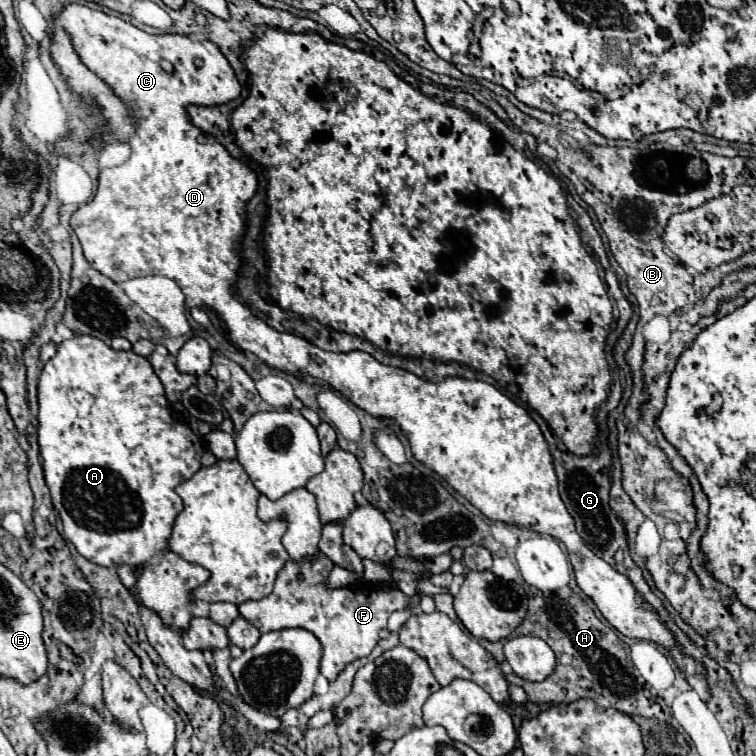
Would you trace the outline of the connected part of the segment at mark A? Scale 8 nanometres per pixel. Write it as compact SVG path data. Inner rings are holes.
M76 333L72 339L66 339L56 345L56 355L44 365L44 369L38 377L38 417L36 419L38 419L38 443L40 443L40 455L42 455L42 469L44 469L46 485L52 495L52 505L64 523L64 537L78 549L78 553L92 563L117 569L122 563L144 565L150 561L150 557L154 553L164 551L166 539L170 537L170 531L174 527L174 515L178 515L178 511L182 511L182 499L176 495L174 489L178 483L190 479L190 475L194 475L194 471L198 471L198 467L202 467L200 457L204 453L204 443L170 407L170 403L164 395L164 387L162 387L160 379L156 377L150 361L142 355L136 355L134 351L116 351L92 335ZM84 395L88 395L92 401L88 413L80 413Z

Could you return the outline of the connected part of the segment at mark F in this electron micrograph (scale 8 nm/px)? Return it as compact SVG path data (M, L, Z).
M322 555L318 563L310 563L310 575L306 575L306 583L298 583L298 579L294 579L294 571L298 571L298 567L288 561L274 583L274 591L266 599L242 603L242 607L238 607L240 615L254 623L262 633L288 627L302 627L312 631L324 649L320 673L328 681L334 681L340 671L354 659L370 655L380 639L380 631L386 629L388 617L394 611L406 609L410 603L410 597L402 595L402 591L392 585L374 589L326 589L324 579L332 567L334 563Z

